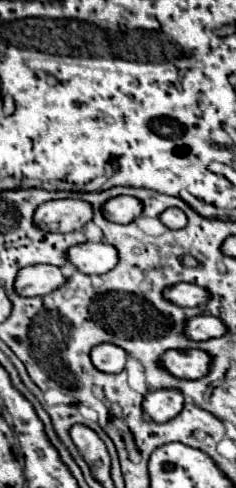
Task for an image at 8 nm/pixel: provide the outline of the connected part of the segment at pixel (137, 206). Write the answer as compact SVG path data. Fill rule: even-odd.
M117 196L117 198L107 200L101 206L101 212L109 222L129 224L141 214L141 202L133 196Z

